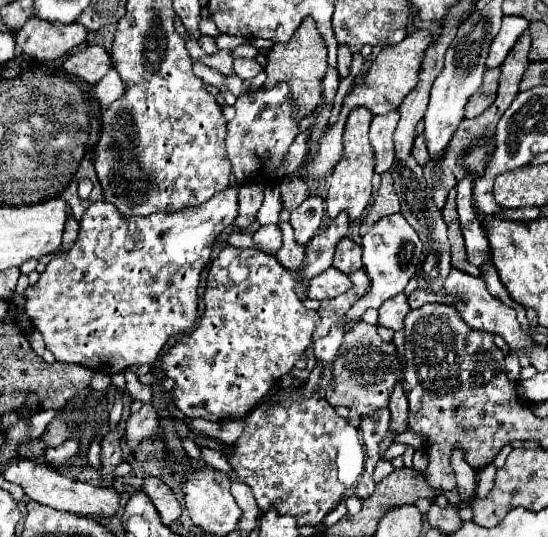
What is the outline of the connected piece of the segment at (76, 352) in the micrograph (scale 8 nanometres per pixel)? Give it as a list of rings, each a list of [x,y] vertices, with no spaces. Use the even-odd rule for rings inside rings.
[[[229,185],[199,207],[165,209],[149,217],[125,219],[111,203],[95,201],[79,221],[79,237],[69,253],[57,253],[35,285],[25,291],[25,311],[57,361],[85,365],[107,375],[127,367],[153,365],[169,337],[197,325],[197,287],[215,237],[237,217],[239,187]]]

